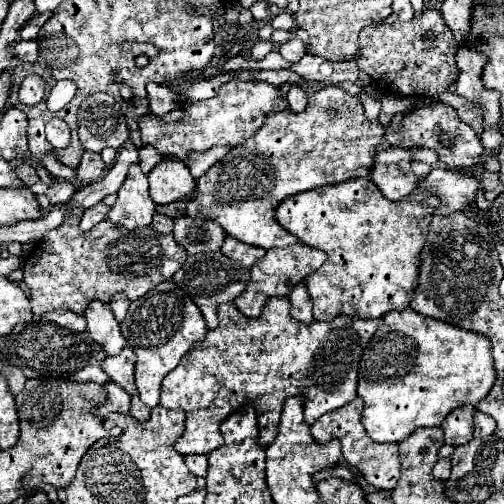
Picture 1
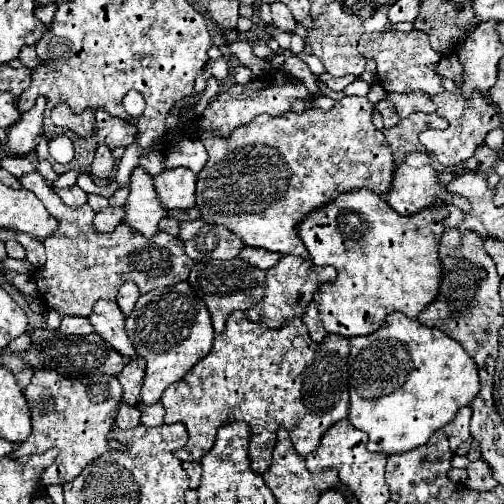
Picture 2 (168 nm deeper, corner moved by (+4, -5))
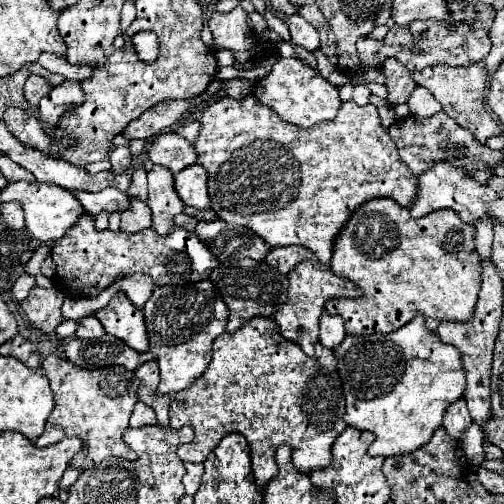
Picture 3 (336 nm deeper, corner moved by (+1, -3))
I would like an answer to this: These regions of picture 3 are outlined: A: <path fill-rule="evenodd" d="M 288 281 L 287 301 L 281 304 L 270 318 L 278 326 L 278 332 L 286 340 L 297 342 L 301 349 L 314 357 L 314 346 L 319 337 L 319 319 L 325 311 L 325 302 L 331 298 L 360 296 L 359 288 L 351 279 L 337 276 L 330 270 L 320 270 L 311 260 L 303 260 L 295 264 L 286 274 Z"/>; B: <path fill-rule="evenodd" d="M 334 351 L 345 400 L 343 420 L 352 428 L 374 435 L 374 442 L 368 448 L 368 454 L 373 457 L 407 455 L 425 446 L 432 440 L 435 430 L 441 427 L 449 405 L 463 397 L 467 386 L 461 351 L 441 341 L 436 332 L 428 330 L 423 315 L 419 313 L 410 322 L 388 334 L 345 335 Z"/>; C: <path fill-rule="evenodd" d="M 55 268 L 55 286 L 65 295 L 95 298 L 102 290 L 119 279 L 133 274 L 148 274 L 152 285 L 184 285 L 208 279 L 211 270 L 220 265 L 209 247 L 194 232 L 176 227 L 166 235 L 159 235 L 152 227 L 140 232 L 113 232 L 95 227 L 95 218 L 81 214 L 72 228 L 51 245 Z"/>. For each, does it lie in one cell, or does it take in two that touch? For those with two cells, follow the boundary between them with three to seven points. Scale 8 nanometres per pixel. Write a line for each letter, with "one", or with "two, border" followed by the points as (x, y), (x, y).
A: one
B: one
C: one

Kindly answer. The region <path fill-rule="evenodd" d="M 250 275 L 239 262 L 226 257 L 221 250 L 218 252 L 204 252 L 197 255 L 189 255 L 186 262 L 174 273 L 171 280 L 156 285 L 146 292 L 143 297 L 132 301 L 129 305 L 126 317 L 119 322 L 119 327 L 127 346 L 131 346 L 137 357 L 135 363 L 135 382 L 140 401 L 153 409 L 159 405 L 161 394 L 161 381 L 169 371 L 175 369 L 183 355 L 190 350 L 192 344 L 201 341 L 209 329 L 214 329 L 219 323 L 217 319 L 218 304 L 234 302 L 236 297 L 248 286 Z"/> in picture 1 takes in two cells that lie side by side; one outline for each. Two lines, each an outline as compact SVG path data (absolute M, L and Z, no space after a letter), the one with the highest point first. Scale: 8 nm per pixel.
M218 250L218 252L204 252L187 256L186 262L171 278L171 283L177 285L180 290L188 294L188 297L191 297L204 316L208 328L214 329L219 323L219 319L217 319L218 304L234 302L236 297L247 288L249 278L248 269Z
M171 280L156 285L143 297L132 301L119 327L127 346L131 346L137 357L135 382L139 399L150 409L159 405L163 377L175 369L192 344L204 339L208 332L200 309Z

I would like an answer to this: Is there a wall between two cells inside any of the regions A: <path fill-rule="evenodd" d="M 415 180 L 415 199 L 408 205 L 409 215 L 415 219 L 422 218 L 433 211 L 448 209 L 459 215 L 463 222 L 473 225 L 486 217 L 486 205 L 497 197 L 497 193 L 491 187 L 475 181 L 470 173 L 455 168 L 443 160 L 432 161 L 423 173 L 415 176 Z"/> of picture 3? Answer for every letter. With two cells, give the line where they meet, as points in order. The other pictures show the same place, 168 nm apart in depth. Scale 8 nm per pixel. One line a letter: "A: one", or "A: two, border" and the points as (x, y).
A: one

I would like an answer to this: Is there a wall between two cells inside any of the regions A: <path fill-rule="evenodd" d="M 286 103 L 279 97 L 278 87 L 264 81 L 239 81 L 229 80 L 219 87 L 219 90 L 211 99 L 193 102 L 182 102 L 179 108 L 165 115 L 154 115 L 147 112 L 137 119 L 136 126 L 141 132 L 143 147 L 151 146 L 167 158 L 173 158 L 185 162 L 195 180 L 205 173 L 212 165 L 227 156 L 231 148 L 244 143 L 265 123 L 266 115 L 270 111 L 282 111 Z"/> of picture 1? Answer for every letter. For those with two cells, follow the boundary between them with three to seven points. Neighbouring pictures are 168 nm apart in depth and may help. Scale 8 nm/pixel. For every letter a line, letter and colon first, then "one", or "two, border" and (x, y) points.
A: two, border (231, 147), (219, 145), (212, 146), (202, 152), (194, 151), (185, 161)

